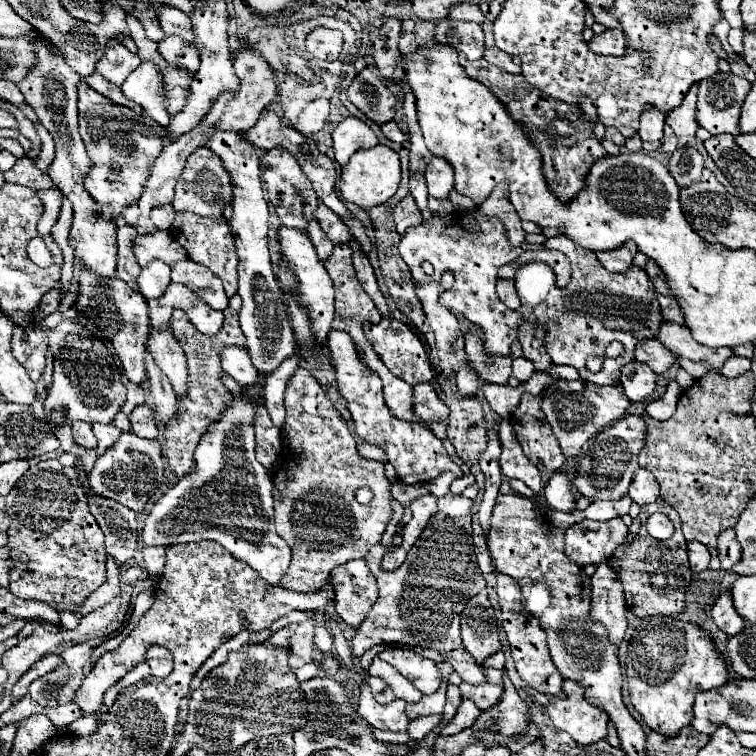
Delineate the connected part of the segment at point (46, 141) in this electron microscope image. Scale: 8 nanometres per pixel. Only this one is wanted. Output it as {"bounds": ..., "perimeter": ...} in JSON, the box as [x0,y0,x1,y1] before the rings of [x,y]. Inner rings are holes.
{"bounds":[36,126,55,173],"perimeter":[[[36,126],[36,132],[38,132],[40,140],[42,140],[42,148],[40,148],[40,152],[36,160],[36,166],[40,171],[46,173],[55,157],[55,144],[52,136],[50,134],[46,134],[46,130],[42,130],[42,126]]]}

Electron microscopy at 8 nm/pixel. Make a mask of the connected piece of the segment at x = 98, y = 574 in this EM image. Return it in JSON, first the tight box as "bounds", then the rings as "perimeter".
{"bounds":[6,460,106,612],"perimeter":[[[42,460],[26,470],[16,486],[6,496],[6,512],[12,522],[8,528],[10,558],[24,558],[26,562],[12,568],[10,592],[18,598],[40,600],[52,606],[56,612],[78,612],[88,594],[106,582],[106,550],[104,534],[88,510],[88,498],[82,486],[82,478],[74,468],[62,466],[58,460]]]}

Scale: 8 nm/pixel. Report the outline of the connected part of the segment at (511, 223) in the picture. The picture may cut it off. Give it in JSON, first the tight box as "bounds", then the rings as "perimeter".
{"bounds":[478,184,524,246],"perimeter":[[[498,184],[488,200],[478,208],[486,218],[498,218],[504,224],[504,230],[508,234],[510,246],[520,246],[524,242],[524,230],[522,230],[522,220],[518,218],[514,206],[510,206],[508,200],[508,188],[506,184]]]}

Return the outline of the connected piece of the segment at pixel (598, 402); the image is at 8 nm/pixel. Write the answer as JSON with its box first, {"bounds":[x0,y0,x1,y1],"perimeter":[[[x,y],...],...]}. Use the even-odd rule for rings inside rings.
{"bounds":[542,380,632,460],"perimeter":[[[558,380],[542,392],[542,412],[546,414],[546,420],[550,422],[566,460],[576,460],[578,452],[592,436],[596,436],[604,426],[614,424],[616,420],[626,416],[630,404],[632,402],[626,398],[620,384],[598,386],[586,380]]]}

